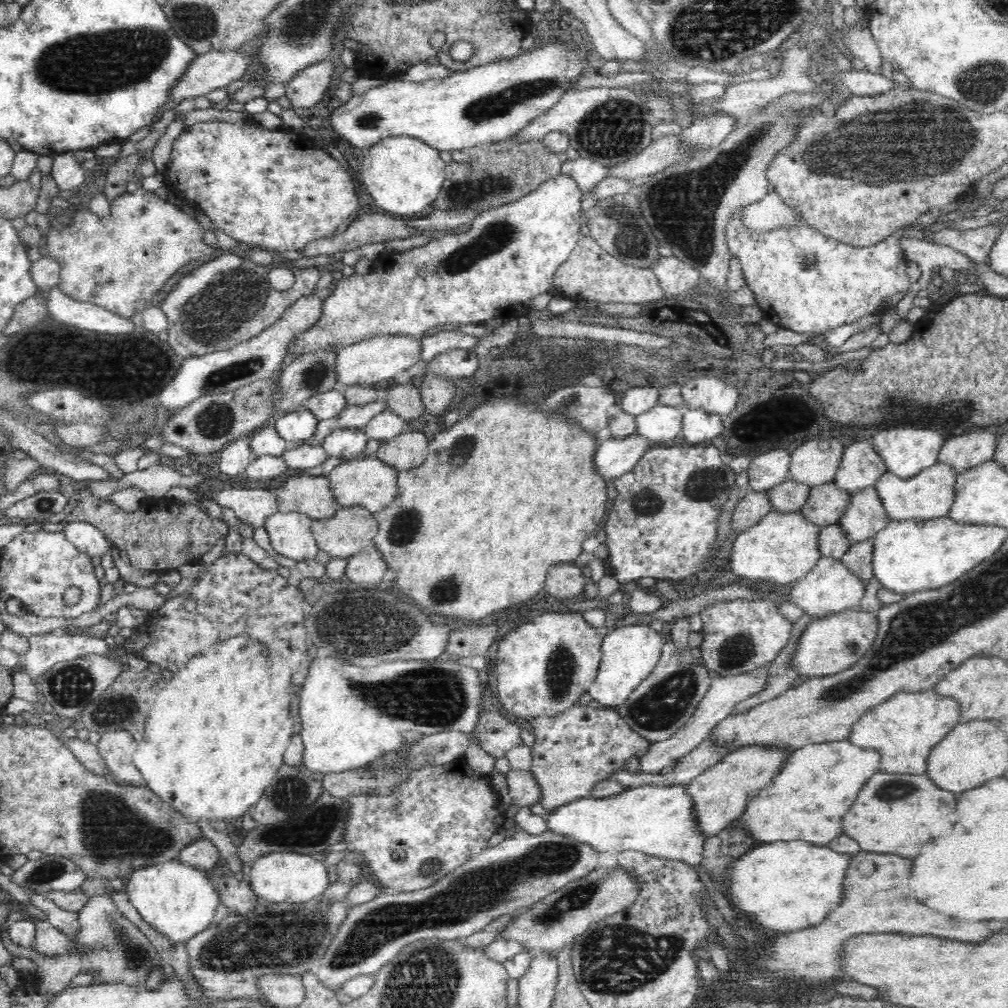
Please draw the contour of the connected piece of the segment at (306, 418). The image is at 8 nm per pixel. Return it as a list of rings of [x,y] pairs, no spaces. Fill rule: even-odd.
[[[306,408],[277,415],[271,424],[276,433],[286,442],[299,444],[312,438],[318,428],[318,418]]]

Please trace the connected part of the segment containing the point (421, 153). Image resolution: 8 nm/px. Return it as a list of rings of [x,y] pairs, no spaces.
[[[393,136],[369,147],[360,172],[365,198],[392,214],[428,212],[446,180],[446,163],[440,151],[414,137]]]

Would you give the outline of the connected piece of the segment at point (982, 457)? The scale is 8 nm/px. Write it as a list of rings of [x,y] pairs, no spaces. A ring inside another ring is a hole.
[[[993,428],[972,430],[970,433],[950,436],[938,454],[938,463],[952,465],[959,475],[961,472],[993,460],[997,448]]]

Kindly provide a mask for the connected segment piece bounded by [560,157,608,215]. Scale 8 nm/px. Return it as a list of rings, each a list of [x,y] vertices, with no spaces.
[[[579,157],[575,160],[562,161],[560,172],[571,176],[582,190],[581,210],[586,215],[586,212],[598,202],[597,198],[593,197],[593,190],[608,176],[607,167],[588,158]]]

